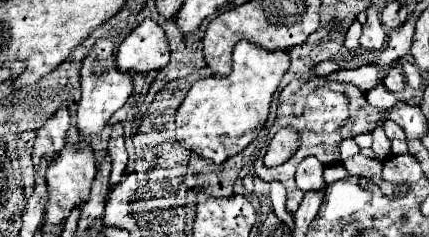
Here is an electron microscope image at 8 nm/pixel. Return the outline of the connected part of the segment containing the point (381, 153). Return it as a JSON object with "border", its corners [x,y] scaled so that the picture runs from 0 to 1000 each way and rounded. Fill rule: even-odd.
{"border":[[[879,523],[879,540],[865,565],[869,565],[869,616],[865,624],[874,641],[874,667],[893,684],[911,650],[911,591],[897,574],[888,523]]]}

